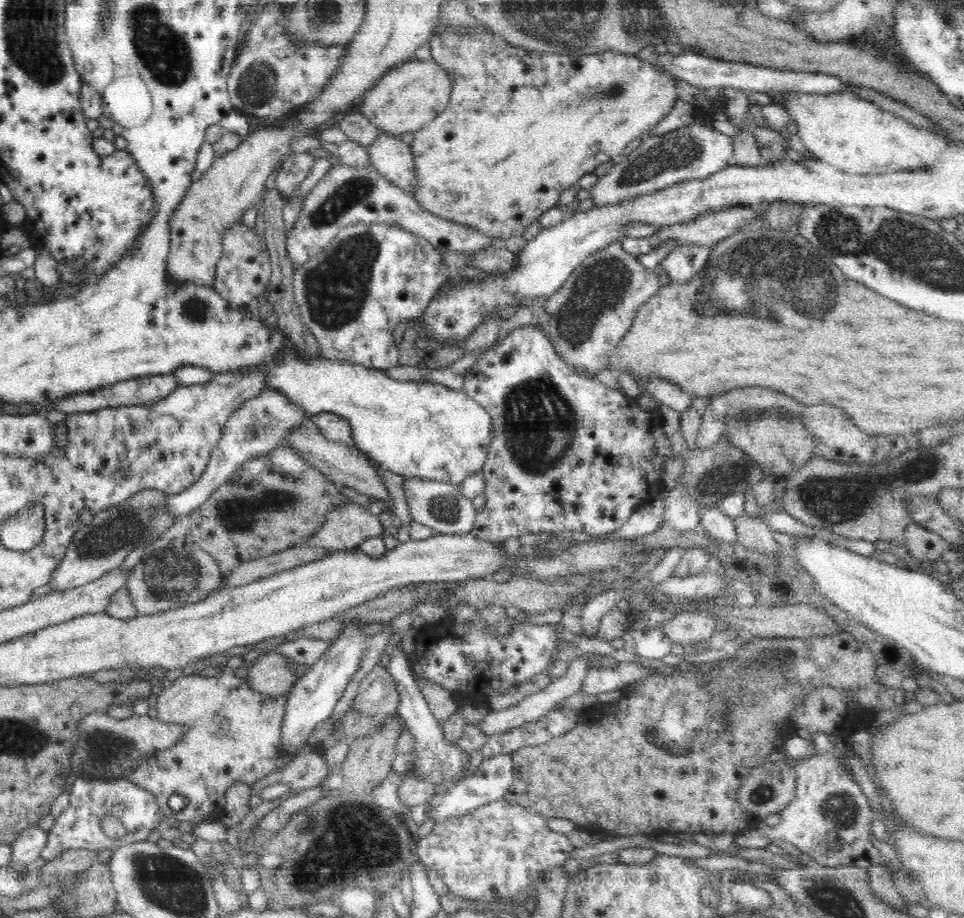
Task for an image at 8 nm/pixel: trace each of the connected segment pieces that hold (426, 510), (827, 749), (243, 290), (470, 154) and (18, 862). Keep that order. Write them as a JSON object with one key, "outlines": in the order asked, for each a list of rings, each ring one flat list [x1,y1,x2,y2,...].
{"outlines":[[[404,477,403,479,406,502,414,521,433,528,436,534,462,534,470,532,475,523,476,510,472,505,472,500,466,499,462,495,461,484,450,484,444,481,432,481,416,477]],[[817,733,810,740,816,754,798,759,793,767,796,775,795,800,781,810,778,826,766,826,764,821,737,834,735,845,741,848,765,849,775,840,786,841,811,856,812,863,825,867,854,865,868,868,874,865,891,866,889,859,880,854,870,841,870,827,875,815,862,794,862,788,844,769,832,734]],[[242,221,232,224,226,230,226,234,224,234,223,252,216,266,213,289,232,306,246,306,260,295,264,291,264,288,269,286,271,272,272,269,270,268,270,258,265,238,259,238,255,233,255,229,250,229]],[[444,25,439,33,434,33,429,40,431,58,437,62,451,78,451,98,443,113,438,114,429,125,414,132,414,141,410,144,416,166,416,179,413,194,422,208,454,223,466,225,492,237,493,240,506,241,511,236,523,236,524,231,536,220,551,209,559,201,560,193,572,187,577,187,580,178,592,174,596,168,614,157,622,154,632,141,642,134,648,134,668,114,671,114,679,100,679,80,674,79,669,72,660,71,658,67,640,60,634,55,618,54,612,51,602,51,598,54,570,57,563,54,540,54,514,46,486,26,488,32,471,28,461,28,458,25]],[[39,825,26,827,14,842,11,842,11,857,9,866,27,869,35,860,41,857,42,849,47,843,47,831]]]}

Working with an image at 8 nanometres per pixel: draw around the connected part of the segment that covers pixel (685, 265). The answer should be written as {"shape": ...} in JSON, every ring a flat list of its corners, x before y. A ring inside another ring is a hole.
{"shape":[[678,245,659,264,673,282,688,282,703,270,710,254,704,245]]}

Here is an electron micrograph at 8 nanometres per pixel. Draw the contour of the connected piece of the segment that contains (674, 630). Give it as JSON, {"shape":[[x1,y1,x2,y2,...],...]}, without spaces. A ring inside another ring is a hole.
{"shape":[[703,610,681,612,661,626,660,630,675,644,685,645,710,640,714,632,717,632,716,622,709,612]]}

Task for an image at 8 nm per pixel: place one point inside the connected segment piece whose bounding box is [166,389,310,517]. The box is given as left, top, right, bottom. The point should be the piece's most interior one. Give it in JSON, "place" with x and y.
{"place":[261,424]}

